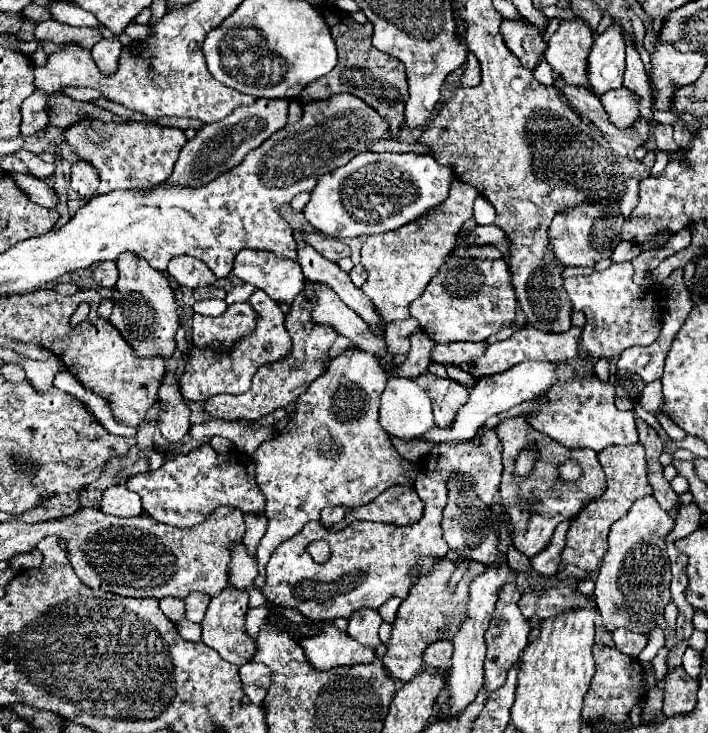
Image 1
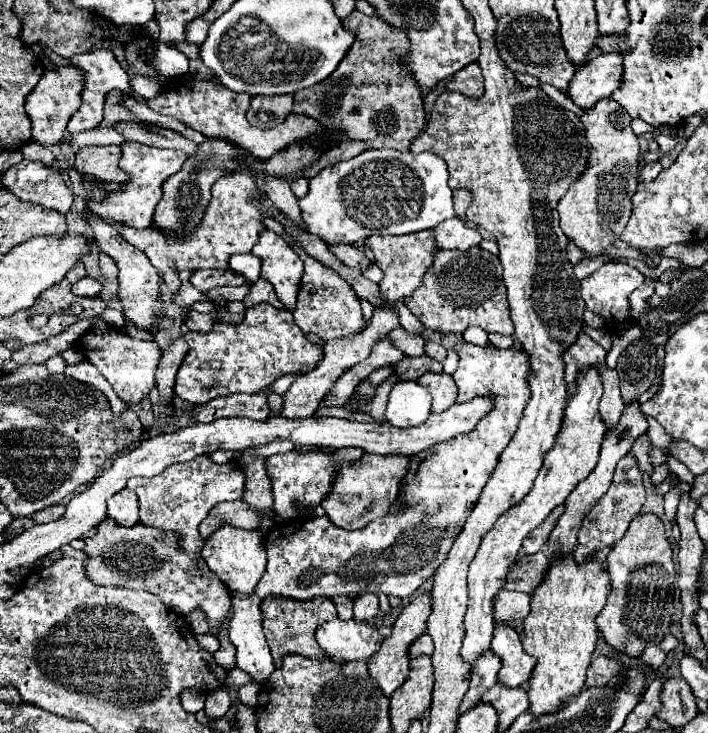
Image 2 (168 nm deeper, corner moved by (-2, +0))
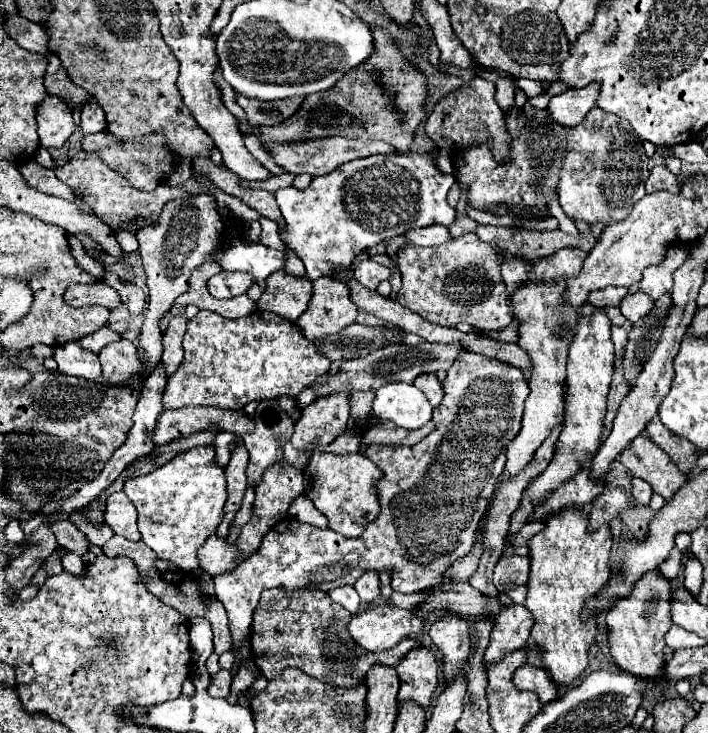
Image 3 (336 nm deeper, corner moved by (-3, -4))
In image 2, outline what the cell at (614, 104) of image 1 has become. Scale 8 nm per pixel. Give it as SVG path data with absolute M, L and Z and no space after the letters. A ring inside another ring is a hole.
M605 97L595 107L585 109L581 117L587 129L591 159L585 173L571 185L557 205L561 229L571 243L575 243L589 257L599 257L601 249L615 245L631 217L631 195L637 189L639 171L639 143L631 129L629 113L613 99ZM601 201L601 213L599 213Z

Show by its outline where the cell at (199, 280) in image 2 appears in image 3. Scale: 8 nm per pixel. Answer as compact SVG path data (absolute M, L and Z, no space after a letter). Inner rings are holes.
M220 271L218 275L208 279L208 291L216 299L232 299L246 293L252 283L254 283L254 277L250 273Z

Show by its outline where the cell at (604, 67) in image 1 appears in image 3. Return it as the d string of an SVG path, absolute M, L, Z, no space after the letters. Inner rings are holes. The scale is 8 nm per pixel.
M588 85L586 89L568 89L552 97L548 105L548 113L552 121L566 127L578 125L584 119L584 115L596 105L598 99L596 91L598 91L596 85Z

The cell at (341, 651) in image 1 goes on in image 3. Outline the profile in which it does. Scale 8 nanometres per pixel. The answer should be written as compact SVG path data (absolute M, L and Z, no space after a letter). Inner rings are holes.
M382 605L366 609L352 617L350 635L366 651L384 651L394 647L404 637L422 633L424 621L412 613L394 605Z

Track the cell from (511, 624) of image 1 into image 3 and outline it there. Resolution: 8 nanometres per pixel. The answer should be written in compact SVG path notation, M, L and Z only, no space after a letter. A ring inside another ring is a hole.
M522 665L514 675L514 683L518 689L534 691L544 705L552 703L552 701L556 701L556 697L560 697L560 687L548 677L548 673L544 669L532 667L532 665Z

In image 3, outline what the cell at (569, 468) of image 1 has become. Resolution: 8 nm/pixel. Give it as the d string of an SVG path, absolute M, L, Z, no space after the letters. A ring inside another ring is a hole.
M598 309L598 313L590 317L582 317L576 323L576 333L572 339L572 345L568 349L568 365L566 365L566 419L564 419L564 429L560 433L560 439L556 443L556 453L550 465L542 475L538 475L530 487L524 491L522 505L518 511L512 515L512 527L506 537L506 545L510 547L510 541L514 539L514 533L528 523L528 515L534 509L536 499L542 499L546 493L554 491L560 487L564 481L568 481L572 475L576 475L582 469L582 461L592 459L598 447L598 439L602 433L602 421L606 415L606 395L610 389L612 373L614 373L614 345L610 339L610 319Z

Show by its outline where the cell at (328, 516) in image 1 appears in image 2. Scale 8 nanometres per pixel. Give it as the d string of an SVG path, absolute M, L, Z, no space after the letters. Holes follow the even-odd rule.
M363 455L363 461L355 463L355 465L341 465L339 467L339 475L331 487L331 493L323 499L321 507L325 509L327 517L341 529L363 529L367 523L371 523L377 517L383 517L389 509L389 505L397 499L399 493L399 483L405 477L409 469L409 459L403 455Z

